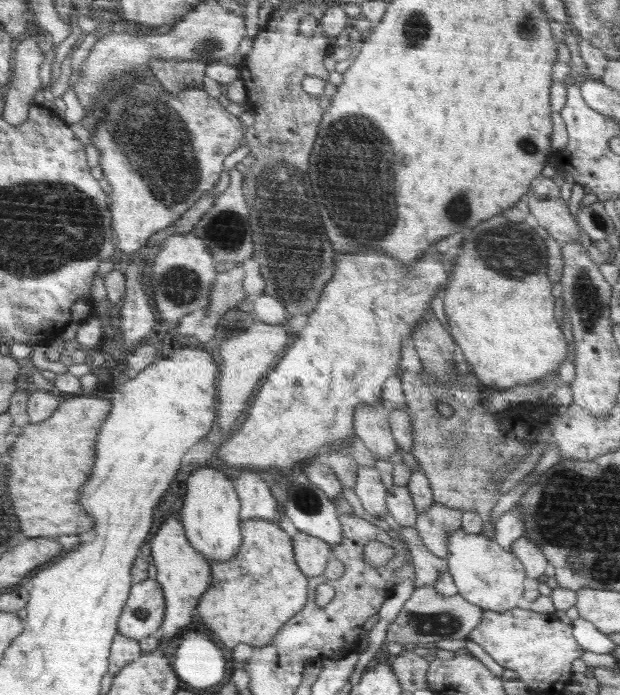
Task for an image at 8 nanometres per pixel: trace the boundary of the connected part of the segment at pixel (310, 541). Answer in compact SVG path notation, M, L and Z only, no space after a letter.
M298 531L292 540L294 540L295 560L299 568L313 579L321 578L332 557L329 544L320 537L302 531Z

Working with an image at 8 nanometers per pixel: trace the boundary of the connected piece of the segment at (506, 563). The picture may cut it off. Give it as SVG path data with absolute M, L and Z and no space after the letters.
M463 528L454 530L452 534L448 534L448 554L445 557L448 563L448 570L453 578L454 584L457 586L457 593L476 606L480 606L483 610L493 610L496 612L504 612L516 608L518 601L524 594L524 580L526 574L522 563L515 554L506 552L500 544L496 544L493 539L482 534L467 533Z

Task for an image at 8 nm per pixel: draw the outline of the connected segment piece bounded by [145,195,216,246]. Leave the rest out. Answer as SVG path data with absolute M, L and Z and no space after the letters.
M204 196L204 198L198 200L194 206L192 206L179 220L176 220L174 224L164 228L163 230L158 230L156 234L152 234L148 238L145 246L157 244L160 245L164 239L170 238L170 236L190 233L194 226L202 219L202 216L214 207L214 196Z

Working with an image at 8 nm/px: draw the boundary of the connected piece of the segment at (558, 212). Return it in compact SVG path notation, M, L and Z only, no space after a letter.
M550 178L536 179L524 198L530 207L530 214L561 247L568 242L580 241L580 230L574 222L574 216L560 198L560 188Z

